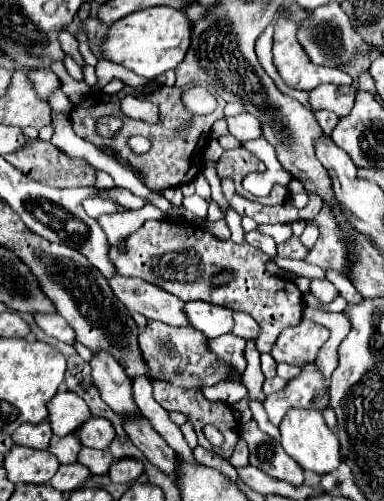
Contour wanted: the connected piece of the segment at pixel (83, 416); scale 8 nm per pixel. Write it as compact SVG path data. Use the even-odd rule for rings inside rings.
M73 391L57 393L49 401L47 409L49 409L51 429L59 437L75 433L91 417L91 411L89 411L87 403Z

